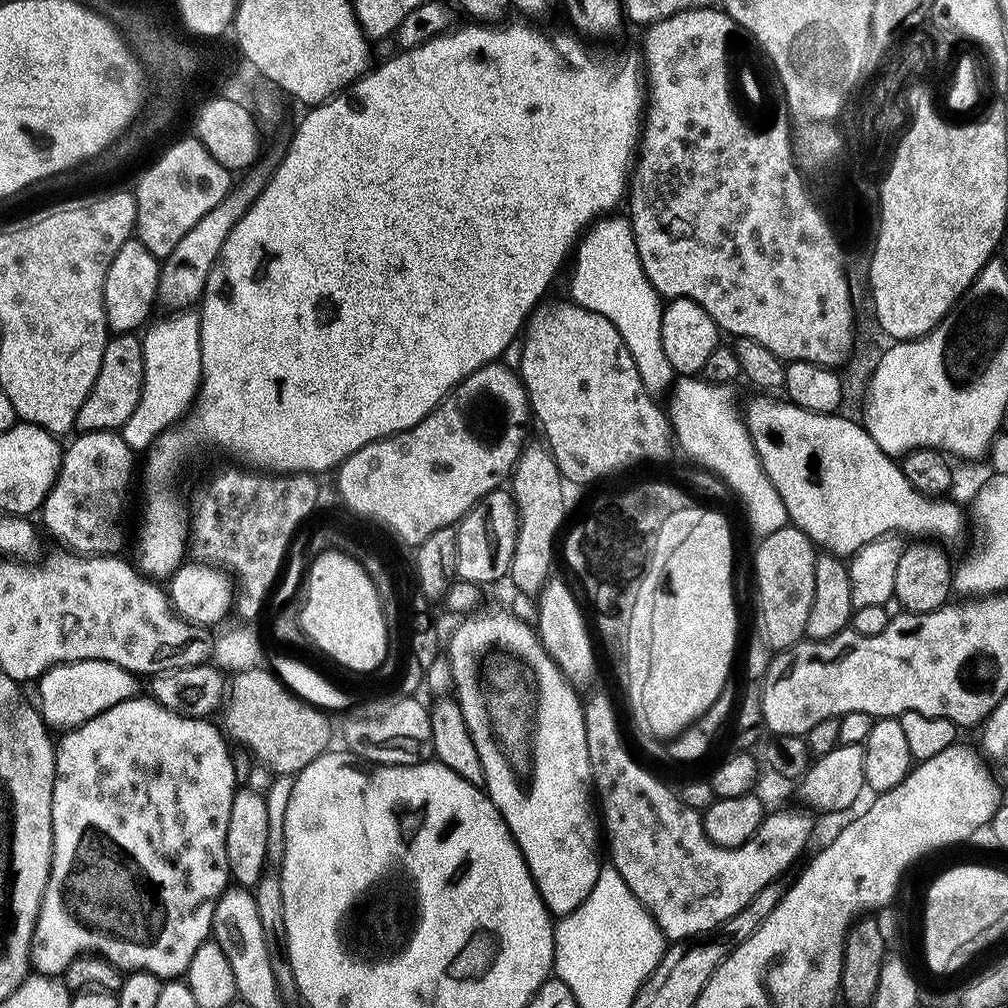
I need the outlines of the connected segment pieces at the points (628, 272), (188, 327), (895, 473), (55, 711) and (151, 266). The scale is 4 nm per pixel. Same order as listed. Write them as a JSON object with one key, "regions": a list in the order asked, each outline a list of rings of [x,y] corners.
{"regions":[[[[608,214],[595,221],[577,243],[574,249],[576,265],[572,268],[572,281],[568,284],[568,292],[572,295],[569,297],[571,303],[594,310],[614,322],[634,358],[634,366],[644,387],[653,397],[660,398],[671,389],[674,379],[660,337],[662,298],[654,290],[650,278],[646,278],[646,270],[642,270],[631,219],[624,214],[616,215],[620,214]]],[[[176,310],[168,314],[165,320],[154,324],[142,336],[144,346],[142,398],[138,398],[138,406],[134,414],[130,414],[123,428],[119,429],[126,446],[130,446],[136,454],[147,453],[152,443],[163,432],[167,432],[177,422],[183,421],[200,390],[202,350],[199,311]]],[[[768,394],[757,396],[760,396],[757,400],[749,402],[748,409],[746,407],[743,409],[744,424],[748,428],[748,433],[756,447],[758,458],[762,462],[762,466],[774,486],[774,490],[778,490],[778,494],[782,498],[782,506],[786,506],[786,514],[788,515],[791,527],[805,532],[817,549],[831,552],[833,556],[841,558],[852,557],[862,546],[866,546],[866,542],[874,542],[879,536],[905,534],[904,532],[915,530],[916,515],[920,512],[919,502],[921,503],[922,497],[920,493],[914,490],[914,486],[910,486],[910,482],[906,482],[899,463],[893,457],[887,456],[878,446],[878,442],[874,442],[874,438],[870,438],[870,434],[864,429],[863,423],[856,421],[855,424],[854,421],[847,420],[844,414],[833,414],[830,416],[826,414],[814,414],[810,410],[802,410],[798,406],[789,404],[787,399],[784,398],[773,398]]],[[[84,659],[76,660],[74,663],[51,665],[37,681],[38,687],[38,710],[44,719],[46,725],[51,729],[58,729],[58,732],[72,731],[80,725],[84,725],[90,718],[105,712],[110,706],[117,705],[118,702],[131,700],[139,695],[141,688],[140,680],[135,673],[115,666],[115,664],[106,662],[102,659]]],[[[137,238],[126,241],[122,250],[118,250],[114,262],[110,262],[110,270],[104,283],[104,309],[108,327],[113,333],[132,334],[149,323],[152,303],[157,303],[160,291],[161,267],[161,261]]]]}

